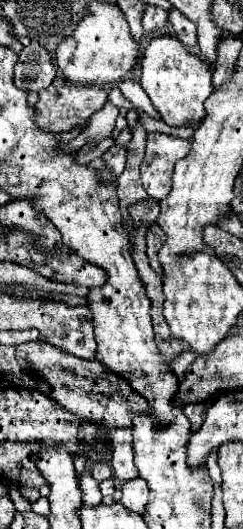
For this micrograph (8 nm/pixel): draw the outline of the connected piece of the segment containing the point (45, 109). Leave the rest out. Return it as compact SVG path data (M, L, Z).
M49 85L39 91L37 123L41 129L53 129L57 133L69 131L77 125L85 127L89 117L99 111L107 101L107 91L93 85L71 85L61 87Z

